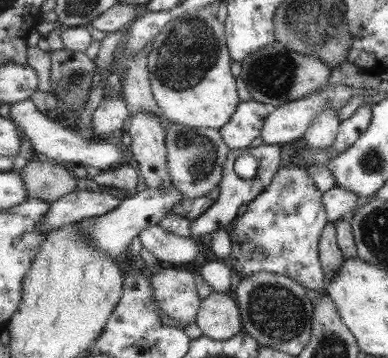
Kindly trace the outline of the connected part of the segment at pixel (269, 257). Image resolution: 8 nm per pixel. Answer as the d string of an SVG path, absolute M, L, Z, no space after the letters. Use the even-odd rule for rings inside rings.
M286 162L276 174L274 182L262 194L256 197L244 214L230 227L229 236L232 241L232 254L227 259L235 272L235 283L246 277L252 277L262 271L286 275L306 288L320 291L326 288L328 280L321 262L319 243L330 221L323 203L324 193L317 188L317 184L308 175L306 169L296 167Z

